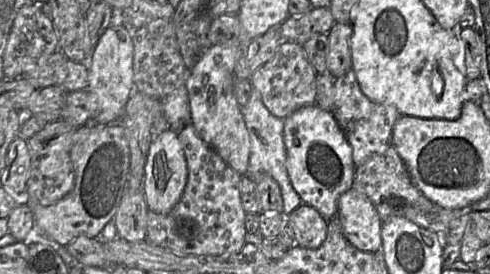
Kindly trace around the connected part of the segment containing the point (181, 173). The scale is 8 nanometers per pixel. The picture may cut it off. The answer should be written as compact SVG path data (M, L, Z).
M166 130L152 140L144 167L143 193L151 212L169 213L180 201L187 183L187 169L178 133Z

